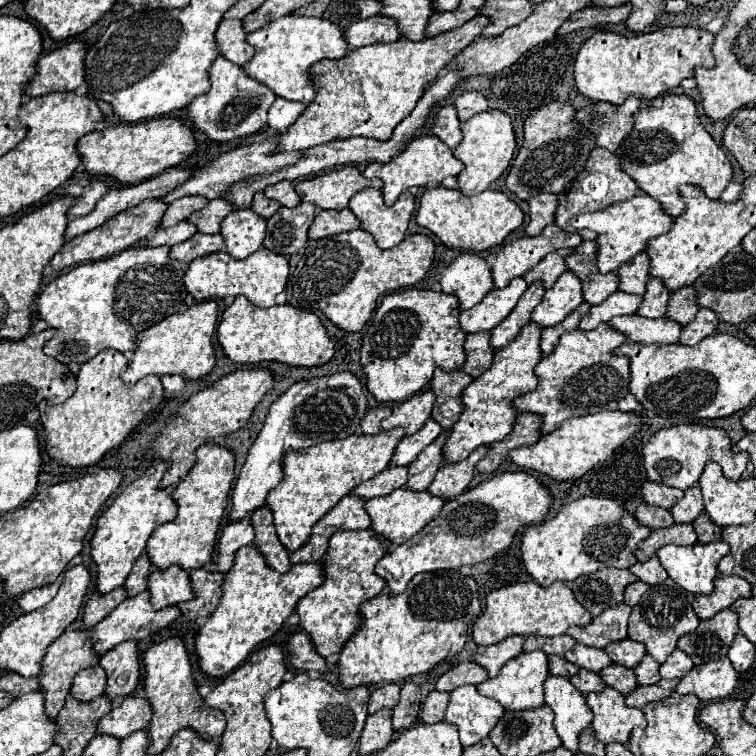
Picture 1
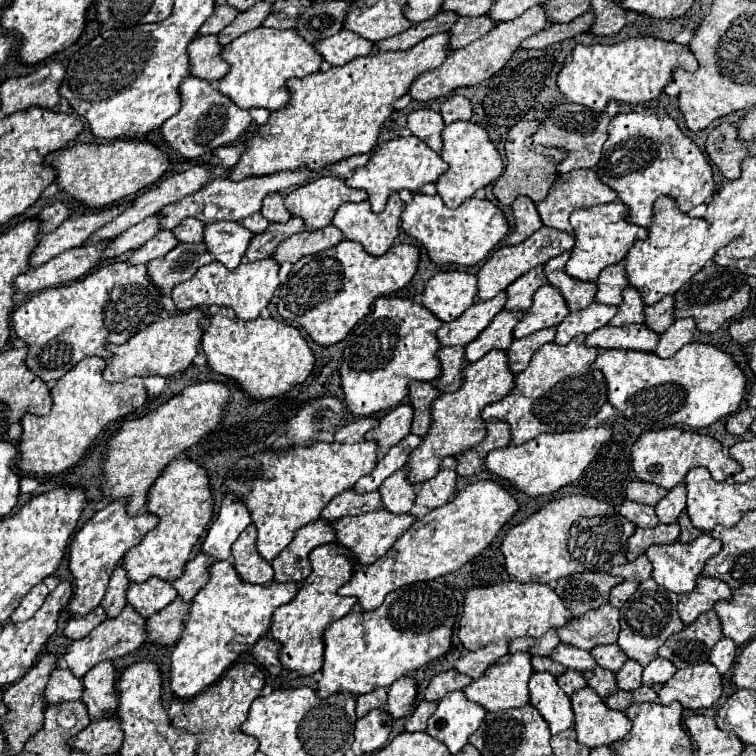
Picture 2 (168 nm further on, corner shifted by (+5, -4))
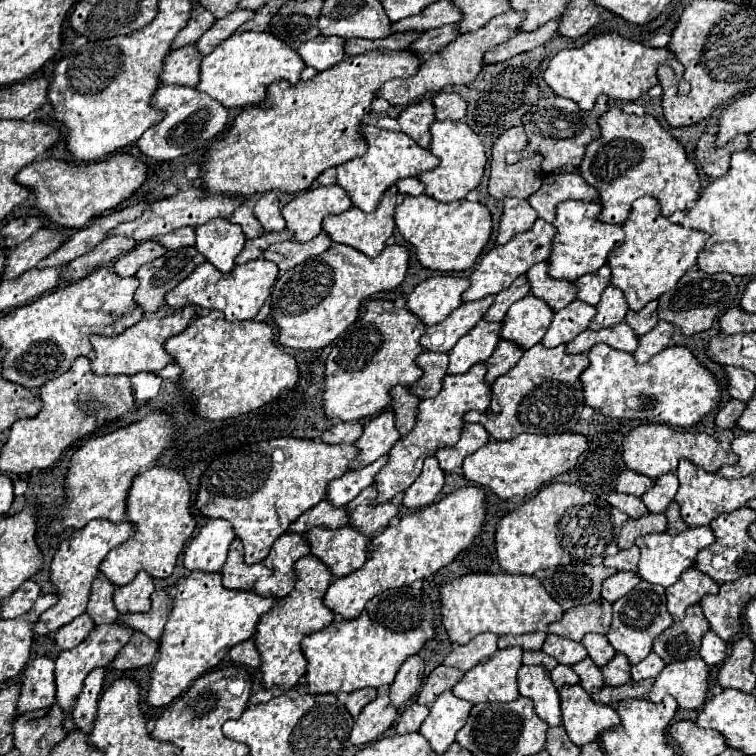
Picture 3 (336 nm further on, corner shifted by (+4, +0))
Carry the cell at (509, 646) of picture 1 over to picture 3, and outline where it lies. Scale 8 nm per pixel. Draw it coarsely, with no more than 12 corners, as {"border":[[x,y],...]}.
{"border":[[494,633],[454,647],[444,665],[466,673],[498,651]]}

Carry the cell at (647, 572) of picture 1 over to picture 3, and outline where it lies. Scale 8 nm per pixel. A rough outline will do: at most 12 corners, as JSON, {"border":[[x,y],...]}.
{"border":[[634,545],[614,557],[604,565],[616,571],[638,571],[640,549]]}

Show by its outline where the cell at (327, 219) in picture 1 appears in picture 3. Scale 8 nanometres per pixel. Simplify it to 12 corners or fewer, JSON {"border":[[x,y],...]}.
{"border":[[322,231],[308,243],[274,243],[264,259],[286,271],[332,247]]}

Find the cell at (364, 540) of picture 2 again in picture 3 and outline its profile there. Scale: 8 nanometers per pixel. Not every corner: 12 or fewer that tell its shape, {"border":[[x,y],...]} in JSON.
{"border":[[312,527],[310,553],[336,577],[366,563],[372,535]]}

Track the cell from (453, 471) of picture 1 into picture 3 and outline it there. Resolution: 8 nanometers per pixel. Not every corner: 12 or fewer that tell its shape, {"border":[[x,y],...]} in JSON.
{"border":[[436,457],[424,459],[420,477],[406,489],[402,505],[428,507],[446,477]]}

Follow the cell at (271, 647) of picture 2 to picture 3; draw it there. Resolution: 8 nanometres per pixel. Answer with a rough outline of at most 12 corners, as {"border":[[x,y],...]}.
{"border":[[254,639],[232,647],[228,657],[244,667],[260,667]]}

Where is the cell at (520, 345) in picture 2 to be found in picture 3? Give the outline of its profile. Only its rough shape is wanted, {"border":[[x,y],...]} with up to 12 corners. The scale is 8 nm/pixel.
{"border":[[508,339],[488,359],[488,383],[518,363],[522,347]]}

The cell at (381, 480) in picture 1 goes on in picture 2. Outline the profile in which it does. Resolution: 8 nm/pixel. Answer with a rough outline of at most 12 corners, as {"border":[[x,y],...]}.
{"border":[[343,491],[321,511],[335,521],[379,509],[379,491],[357,495]]}

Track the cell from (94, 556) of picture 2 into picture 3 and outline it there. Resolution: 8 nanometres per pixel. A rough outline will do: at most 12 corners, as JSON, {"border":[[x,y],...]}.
{"border":[[90,521],[60,543],[50,579],[60,601],[36,635],[86,611],[102,559],[136,527]]}

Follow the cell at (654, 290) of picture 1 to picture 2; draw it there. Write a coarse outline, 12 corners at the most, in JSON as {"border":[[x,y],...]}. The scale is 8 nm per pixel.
{"border":[[625,287],[623,303],[609,325],[621,327],[643,323],[639,293]]}

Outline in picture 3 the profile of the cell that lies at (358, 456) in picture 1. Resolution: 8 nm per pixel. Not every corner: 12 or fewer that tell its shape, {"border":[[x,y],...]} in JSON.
{"border":[[293,437],[212,461],[196,507],[260,563],[360,451]]}

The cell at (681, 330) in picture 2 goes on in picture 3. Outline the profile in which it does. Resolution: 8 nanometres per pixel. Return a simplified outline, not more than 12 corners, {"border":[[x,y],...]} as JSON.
{"border":[[658,321],[634,353],[644,363],[670,345],[678,327]]}

